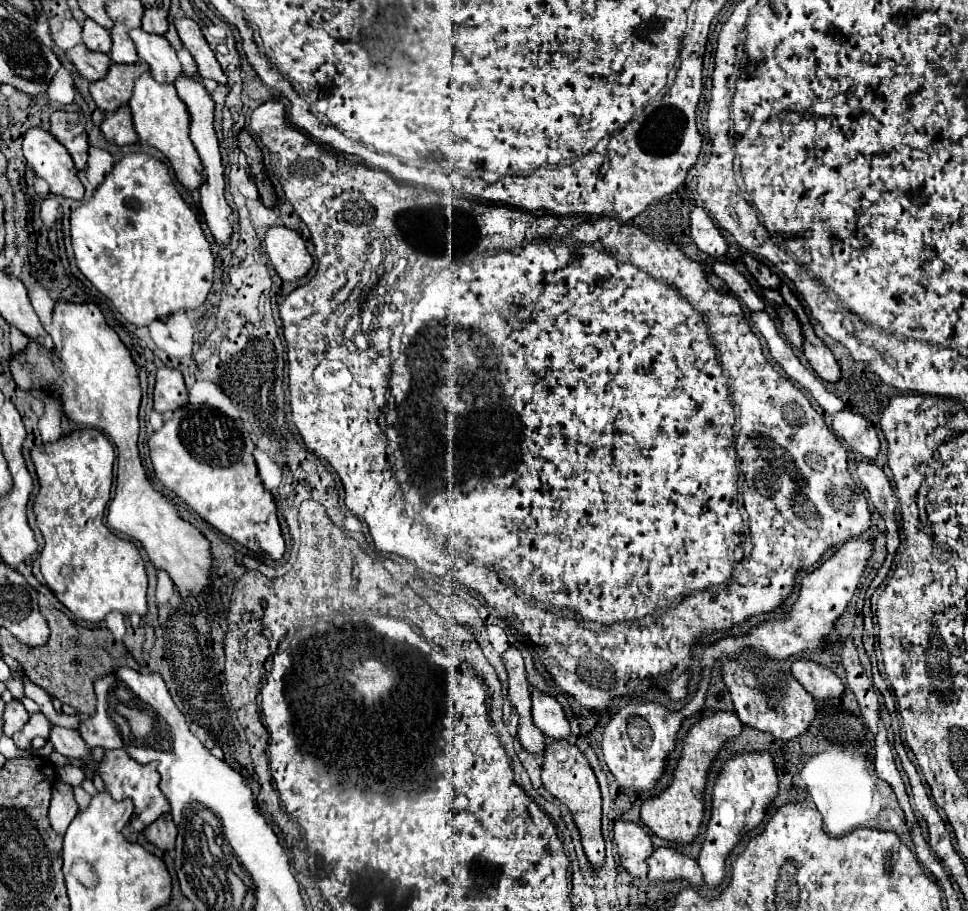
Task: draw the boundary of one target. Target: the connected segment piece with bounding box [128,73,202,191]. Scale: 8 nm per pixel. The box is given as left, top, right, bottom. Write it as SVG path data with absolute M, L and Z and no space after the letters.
M144 73L144 75L140 75L140 79L136 79L134 95L128 105L132 111L134 129L138 133L138 139L164 153L164 157L172 163L178 181L188 191L198 189L202 183L202 175L200 175L202 167L200 167L198 153L188 135L190 115L188 115L186 105L176 95L176 87L170 83L156 83L156 79L152 79L152 73Z

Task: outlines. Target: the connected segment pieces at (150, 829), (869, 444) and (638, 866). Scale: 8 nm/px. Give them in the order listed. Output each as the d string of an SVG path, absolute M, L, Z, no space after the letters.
M164 813L164 815L160 815L160 819L156 819L154 823L150 823L144 829L144 835L156 847L160 847L160 849L172 849L174 841L176 841L176 827L172 823L170 813Z
M840 411L832 417L832 429L838 437L842 437L850 449L858 451L866 459L876 459L878 455L878 433L870 421L866 421L862 415Z
M618 819L614 823L614 843L618 847L620 863L634 877L644 879L646 873L648 873L646 859L654 851L652 841L650 841L650 835L646 833L646 829L642 829L640 825L636 825L632 821Z

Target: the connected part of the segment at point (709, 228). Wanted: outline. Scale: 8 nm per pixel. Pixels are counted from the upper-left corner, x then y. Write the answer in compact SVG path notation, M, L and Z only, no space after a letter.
M694 207L690 213L690 235L700 251L704 251L716 259L722 257L728 249L728 243L722 237L720 229L712 223L712 219L700 207Z

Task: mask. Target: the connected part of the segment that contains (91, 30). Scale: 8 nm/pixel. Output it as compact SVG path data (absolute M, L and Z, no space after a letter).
M86 19L84 21L84 27L82 27L82 43L90 49L90 51L96 51L96 53L110 53L110 47L112 47L112 39L110 39L110 31L100 27L98 23L94 23L92 19Z

